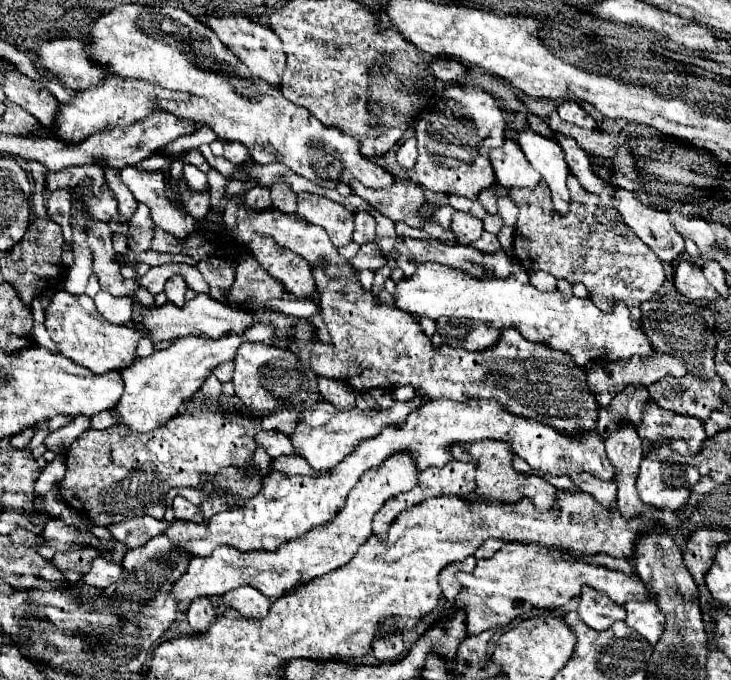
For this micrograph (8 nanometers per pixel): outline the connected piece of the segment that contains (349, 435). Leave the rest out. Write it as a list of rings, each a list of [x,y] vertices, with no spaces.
[[[415,396],[411,402],[393,402],[393,408],[389,410],[337,410],[329,402],[315,402],[303,412],[295,430],[289,434],[289,440],[293,444],[295,454],[305,458],[313,470],[331,470],[333,466],[337,466],[337,462],[345,458],[345,454],[349,454],[349,450],[353,450],[353,442],[361,442],[361,438],[371,438],[389,424],[405,422],[409,410],[413,410],[413,406],[417,406],[419,402],[425,400]]]

